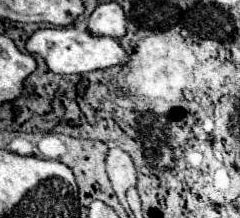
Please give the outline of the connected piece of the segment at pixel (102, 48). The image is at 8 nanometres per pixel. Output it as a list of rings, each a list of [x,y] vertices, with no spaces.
[[[73,26],[37,30],[27,40],[27,52],[39,54],[47,62],[49,70],[53,70],[55,74],[85,74],[91,70],[123,66],[129,62],[129,54],[123,50],[119,40],[115,40],[111,36],[95,36],[89,30],[77,30]]]

